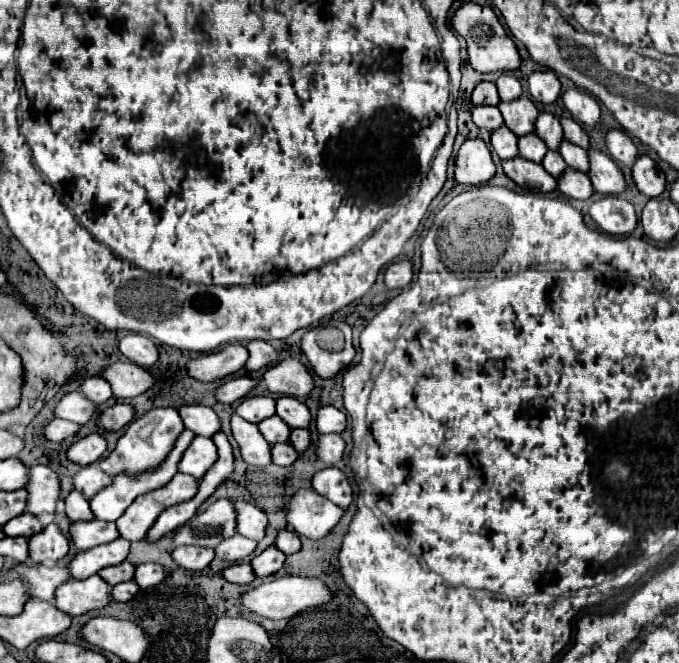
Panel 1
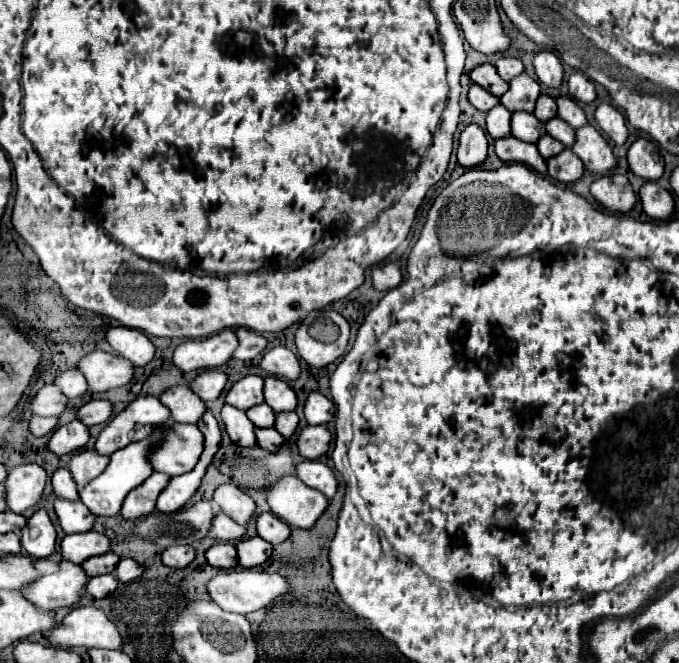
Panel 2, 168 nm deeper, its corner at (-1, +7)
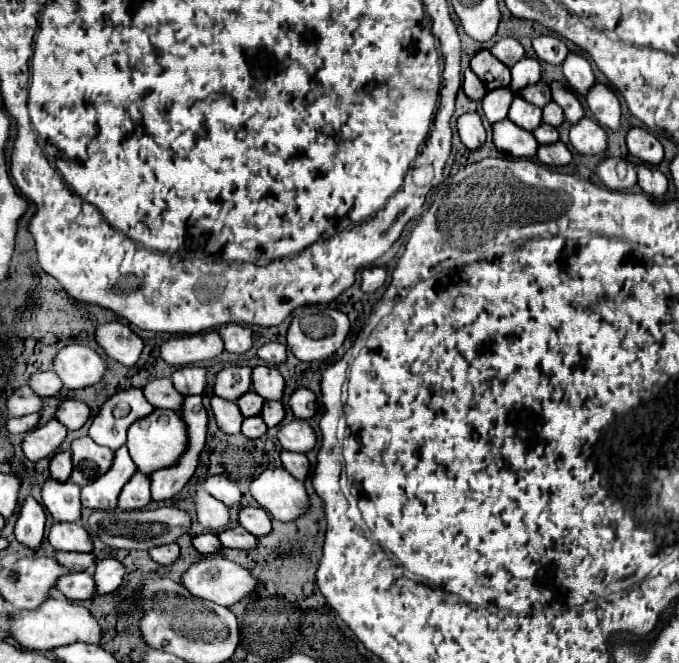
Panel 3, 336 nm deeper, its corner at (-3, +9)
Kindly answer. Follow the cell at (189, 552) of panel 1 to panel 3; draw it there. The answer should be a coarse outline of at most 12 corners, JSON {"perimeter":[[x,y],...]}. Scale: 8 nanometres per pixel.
{"perimeter":[[163,544],[149,550],[157,564],[173,564],[179,546]]}

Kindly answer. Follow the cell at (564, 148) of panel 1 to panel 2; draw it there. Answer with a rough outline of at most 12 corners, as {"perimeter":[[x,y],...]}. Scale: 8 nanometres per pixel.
{"perimeter":[[561,118],[547,122],[547,134],[565,148],[575,144],[575,128]]}

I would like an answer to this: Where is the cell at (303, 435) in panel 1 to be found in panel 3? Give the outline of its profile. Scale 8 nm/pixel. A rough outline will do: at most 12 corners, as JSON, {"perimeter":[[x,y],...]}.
{"perimeter":[[281,402],[263,404],[261,418],[269,428],[285,416]]}

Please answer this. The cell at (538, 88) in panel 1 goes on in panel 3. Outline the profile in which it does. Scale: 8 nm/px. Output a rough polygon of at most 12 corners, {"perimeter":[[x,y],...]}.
{"perimeter":[[557,36],[533,38],[539,60],[561,64],[567,46]]}

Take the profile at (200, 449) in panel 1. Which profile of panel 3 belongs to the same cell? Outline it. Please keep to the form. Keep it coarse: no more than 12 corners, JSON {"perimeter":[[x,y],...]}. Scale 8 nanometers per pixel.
{"perimeter":[[155,408],[129,426],[139,472],[167,468],[185,450],[175,410]]}

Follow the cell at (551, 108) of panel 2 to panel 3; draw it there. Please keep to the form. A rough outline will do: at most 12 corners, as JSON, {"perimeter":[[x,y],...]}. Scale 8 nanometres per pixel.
{"perimeter":[[545,82],[519,88],[517,96],[543,108],[551,100]]}

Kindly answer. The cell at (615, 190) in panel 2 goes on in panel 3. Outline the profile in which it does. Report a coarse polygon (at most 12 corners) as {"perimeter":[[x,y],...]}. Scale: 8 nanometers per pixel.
{"perimeter":[[603,158],[595,174],[611,190],[637,182],[635,166],[625,158]]}

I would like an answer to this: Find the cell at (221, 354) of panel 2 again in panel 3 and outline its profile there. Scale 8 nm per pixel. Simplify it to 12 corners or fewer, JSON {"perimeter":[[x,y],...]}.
{"perimeter":[[215,330],[161,344],[171,366],[211,360],[223,352]]}

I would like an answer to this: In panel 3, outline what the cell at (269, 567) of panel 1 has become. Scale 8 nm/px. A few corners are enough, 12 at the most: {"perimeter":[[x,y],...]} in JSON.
{"perimeter":[[241,526],[217,532],[223,548],[249,550],[255,546],[253,534]]}

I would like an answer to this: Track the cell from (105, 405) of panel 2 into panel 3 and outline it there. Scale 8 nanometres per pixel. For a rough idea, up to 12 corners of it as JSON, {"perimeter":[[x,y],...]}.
{"perimeter":[[63,400],[55,418],[67,430],[79,430],[89,418],[89,406]]}

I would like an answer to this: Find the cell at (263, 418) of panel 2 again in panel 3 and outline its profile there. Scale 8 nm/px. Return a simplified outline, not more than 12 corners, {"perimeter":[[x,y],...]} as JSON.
{"perimeter":[[249,390],[237,398],[243,416],[259,416],[263,402]]}

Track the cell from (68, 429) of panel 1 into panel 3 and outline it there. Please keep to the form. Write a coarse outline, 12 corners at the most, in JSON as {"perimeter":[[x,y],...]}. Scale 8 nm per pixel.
{"perimeter":[[37,414],[9,418],[7,430],[11,434],[23,434],[39,424]]}

